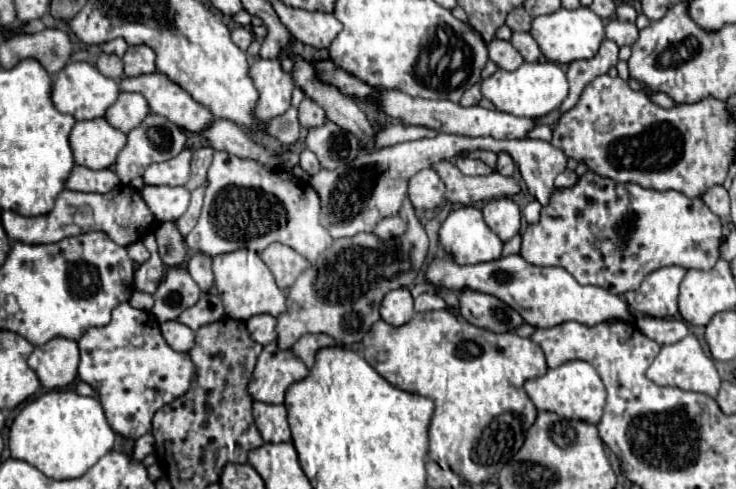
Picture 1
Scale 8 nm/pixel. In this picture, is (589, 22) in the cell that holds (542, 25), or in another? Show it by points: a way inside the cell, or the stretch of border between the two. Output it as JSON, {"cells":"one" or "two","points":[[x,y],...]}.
{"cells":"one","points":[[564,39]]}

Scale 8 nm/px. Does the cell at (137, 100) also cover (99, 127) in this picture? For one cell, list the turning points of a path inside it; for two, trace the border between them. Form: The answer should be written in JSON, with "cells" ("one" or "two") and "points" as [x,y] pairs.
{"cells":"two","points":[[105,117],[105,120],[111,126],[127,135]]}

